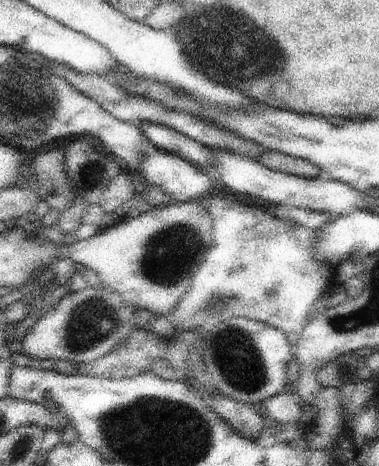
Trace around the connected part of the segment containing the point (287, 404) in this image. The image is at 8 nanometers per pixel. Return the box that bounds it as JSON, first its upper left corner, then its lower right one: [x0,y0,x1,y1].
[263,391,307,423]

